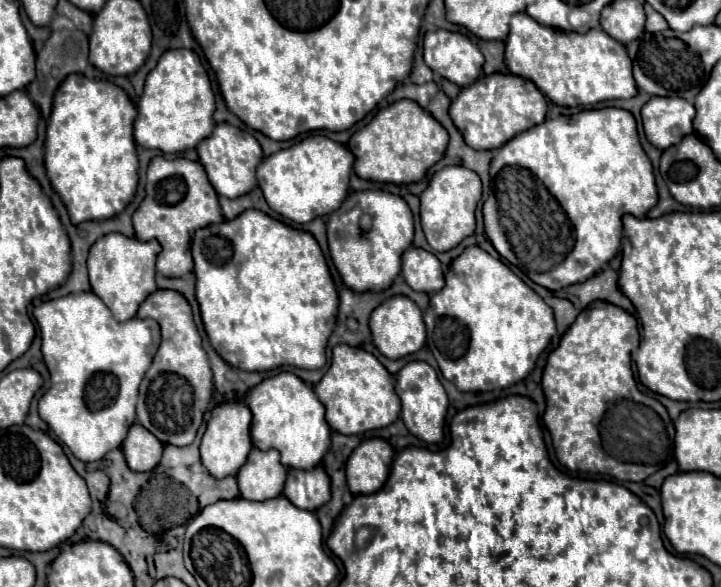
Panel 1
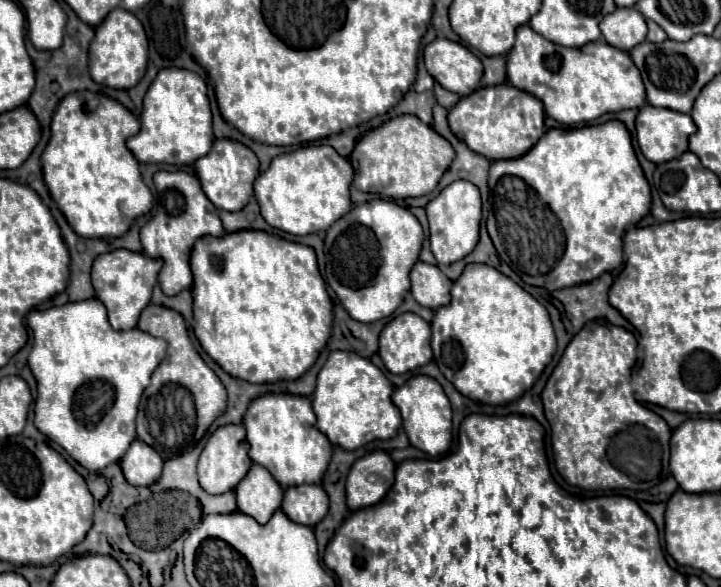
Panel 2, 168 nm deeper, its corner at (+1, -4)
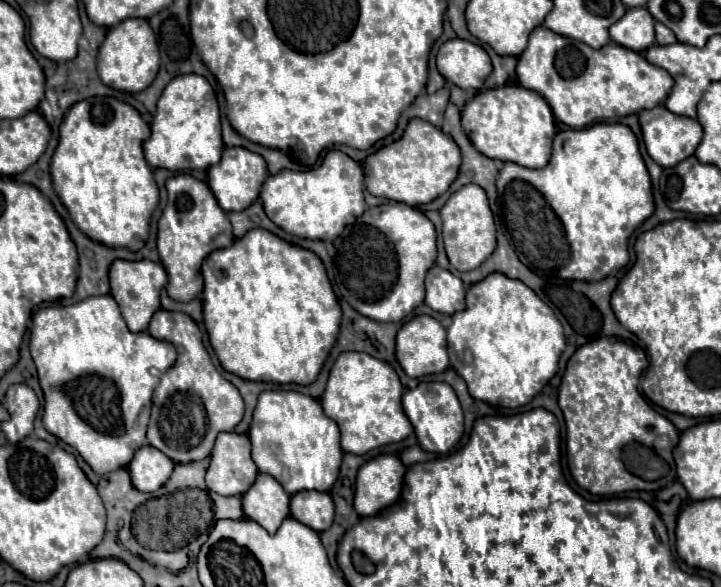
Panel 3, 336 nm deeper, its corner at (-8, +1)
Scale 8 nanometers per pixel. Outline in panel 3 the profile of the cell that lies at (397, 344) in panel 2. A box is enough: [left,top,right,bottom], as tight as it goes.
[396,316,450,378]

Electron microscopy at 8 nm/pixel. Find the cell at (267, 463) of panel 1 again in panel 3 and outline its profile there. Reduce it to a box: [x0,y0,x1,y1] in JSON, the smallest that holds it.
[242,474,290,534]

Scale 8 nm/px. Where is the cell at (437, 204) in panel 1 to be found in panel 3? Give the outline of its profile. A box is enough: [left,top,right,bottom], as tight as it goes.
[440,184,496,272]

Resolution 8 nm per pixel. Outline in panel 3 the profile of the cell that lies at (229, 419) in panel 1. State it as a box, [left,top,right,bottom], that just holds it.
[206,432,258,496]

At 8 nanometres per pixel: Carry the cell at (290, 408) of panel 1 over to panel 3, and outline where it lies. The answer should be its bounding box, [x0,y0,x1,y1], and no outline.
[248,390,344,494]

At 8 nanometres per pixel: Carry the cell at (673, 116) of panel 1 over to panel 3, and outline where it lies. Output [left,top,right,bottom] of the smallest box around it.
[638,106,702,168]

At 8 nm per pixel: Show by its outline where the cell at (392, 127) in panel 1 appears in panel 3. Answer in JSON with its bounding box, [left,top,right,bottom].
[362,118,460,206]

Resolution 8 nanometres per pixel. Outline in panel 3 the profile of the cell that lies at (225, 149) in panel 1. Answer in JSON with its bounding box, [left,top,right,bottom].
[208,148,268,212]

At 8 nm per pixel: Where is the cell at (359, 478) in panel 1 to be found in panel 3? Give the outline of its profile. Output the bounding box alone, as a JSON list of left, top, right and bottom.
[354,454,404,516]

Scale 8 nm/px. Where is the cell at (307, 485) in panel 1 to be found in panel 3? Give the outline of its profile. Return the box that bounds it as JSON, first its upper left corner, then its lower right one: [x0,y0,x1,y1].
[290,490,334,532]

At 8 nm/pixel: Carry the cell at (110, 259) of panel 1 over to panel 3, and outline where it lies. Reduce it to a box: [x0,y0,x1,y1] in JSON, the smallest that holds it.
[110,260,166,332]

